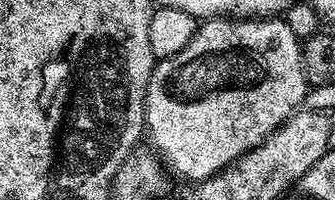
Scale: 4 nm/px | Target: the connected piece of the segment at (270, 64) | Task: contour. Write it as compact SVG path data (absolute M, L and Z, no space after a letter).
M226 16L202 21L197 27L197 34L191 40L191 44L187 44L187 48L183 48L183 52L179 52L170 58L160 59L154 65L153 75L147 88L145 128L147 138L153 141L154 147L152 146L152 149L159 155L162 163L174 175L177 173L179 177L186 178L190 184L196 184L206 182L211 176L215 176L220 170L230 166L236 158L243 157L247 151L254 150L259 144L263 144L263 140L267 140L267 136L275 133L293 115L294 110L300 106L301 101L311 89L303 68L302 45L302 39L297 38L295 32L291 32L291 28L287 28L284 17L281 16L275 18L230 18Z

